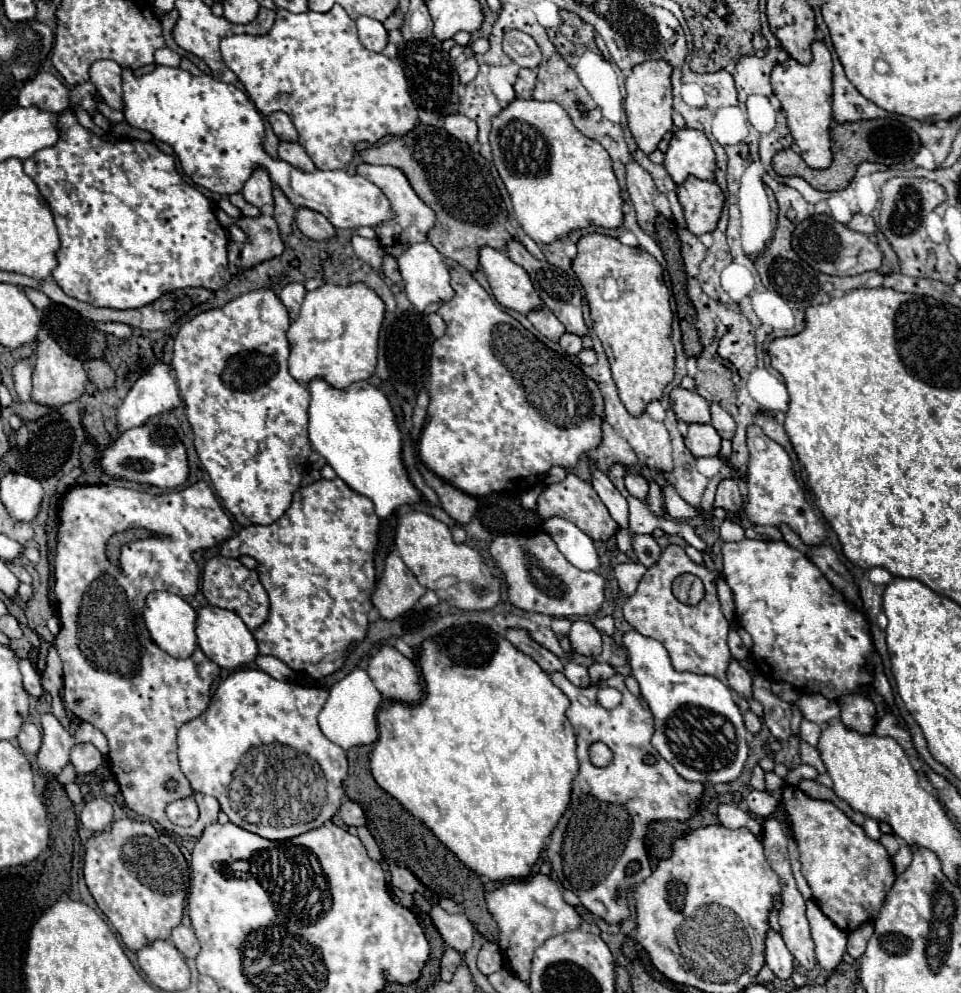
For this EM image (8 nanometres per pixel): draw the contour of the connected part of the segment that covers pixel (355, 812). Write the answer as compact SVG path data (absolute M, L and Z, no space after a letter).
M349 799L343 801L343 805L341 805L341 809L339 809L339 815L341 815L341 819L345 821L345 825L355 825L355 827L365 825L363 809L361 809L357 803L349 801Z

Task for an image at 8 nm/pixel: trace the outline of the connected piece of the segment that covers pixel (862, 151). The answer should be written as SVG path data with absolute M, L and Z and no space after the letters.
M895 117L871 119L871 121L863 121L863 123L835 125L831 131L831 139L833 139L833 163L829 169L821 169L821 171L811 169L807 163L803 163L799 153L795 153L793 149L783 149L773 157L775 173L787 175L787 177L789 175L803 177L811 187L815 187L819 191L839 191L839 189L845 189L849 185L849 181L855 175L855 169L863 161L873 161L873 163L883 163L883 165L899 165L899 163L911 161L913 155L921 147L917 133Z

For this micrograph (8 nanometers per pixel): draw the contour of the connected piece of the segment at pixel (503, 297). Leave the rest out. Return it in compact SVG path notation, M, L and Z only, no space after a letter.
M493 247L479 249L479 265L487 275L495 299L509 309L515 309L523 315L535 307L543 307L539 295L535 295L533 283L527 271L513 263L505 251Z

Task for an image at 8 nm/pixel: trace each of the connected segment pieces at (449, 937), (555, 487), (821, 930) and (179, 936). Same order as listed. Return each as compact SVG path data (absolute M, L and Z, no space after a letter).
M433 905L431 919L449 947L453 947L459 953L465 953L467 949L471 949L475 927L471 925L471 921L463 913L449 915L439 905Z
M569 473L565 477L565 481L561 483L553 483L549 485L541 497L539 497L539 505L537 505L537 515L547 521L549 517L563 517L563 519L569 519L571 523L575 523L583 533L587 533L591 539L599 539L599 541L605 541L609 537L615 535L617 531L617 523L609 517L609 511L605 507L605 503L599 499L599 495L595 495L595 489L581 481L577 475Z
M815 901L807 903L807 919L817 947L817 963L825 971L835 971L843 959L843 953L847 951L847 931L839 929L831 919L827 919Z
M179 925L173 929L173 935L171 935L171 941L173 945L185 955L185 957L197 957L199 953L199 941L195 937L195 931L193 927L185 927L185 925Z

